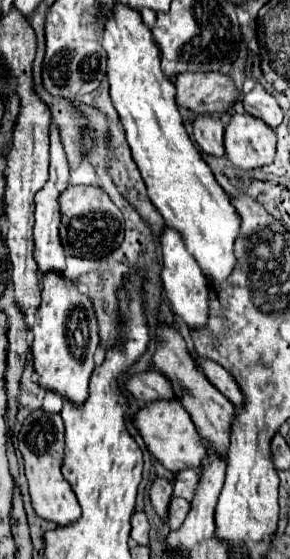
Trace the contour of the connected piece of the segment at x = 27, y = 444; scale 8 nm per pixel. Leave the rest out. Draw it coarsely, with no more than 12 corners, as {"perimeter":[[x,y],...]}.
{"perimeter":[[37,409],[19,431],[33,509],[57,525],[81,509],[61,475],[61,415]]}

